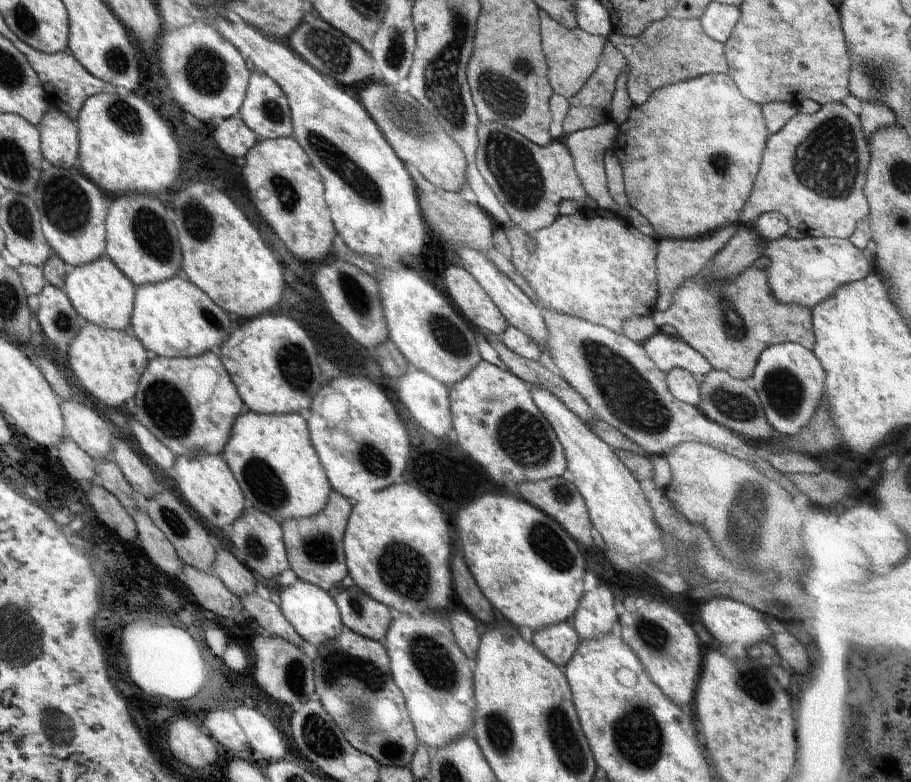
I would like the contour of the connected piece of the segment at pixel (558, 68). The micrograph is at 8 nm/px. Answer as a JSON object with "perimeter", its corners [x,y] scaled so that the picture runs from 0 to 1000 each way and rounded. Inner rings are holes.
{"perimeter":[[[592,13],[594,32],[594,61],[598,70],[602,84],[602,104],[606,116],[610,121],[626,127],[630,124],[648,101],[648,97],[658,87],[663,59],[666,49],[661,46],[648,45],[636,35],[631,38],[622,38],[615,35],[597,14]]]}

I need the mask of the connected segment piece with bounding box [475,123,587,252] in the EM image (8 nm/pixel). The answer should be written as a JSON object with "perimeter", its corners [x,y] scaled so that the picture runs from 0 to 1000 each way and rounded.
{"perimeter":[[[527,159],[521,207],[532,235],[540,243],[564,290],[578,301],[577,316],[585,322],[585,298],[606,288],[614,276],[614,262],[620,256],[643,263],[644,247],[632,224],[626,194],[617,180],[606,180],[593,188],[551,159]]]}

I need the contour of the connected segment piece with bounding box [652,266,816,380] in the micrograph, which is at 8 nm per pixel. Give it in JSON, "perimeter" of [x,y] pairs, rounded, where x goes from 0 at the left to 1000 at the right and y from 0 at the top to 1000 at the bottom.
{"perimeter":[[[828,340],[811,349],[801,359],[779,359],[774,348],[760,357],[751,358],[748,368],[740,373],[738,389],[733,396],[719,398],[716,410],[724,421],[735,422],[738,427],[746,430],[753,439],[768,450],[784,473],[793,473],[804,483],[819,486],[828,478],[828,469],[832,457],[844,442],[856,439],[878,440],[887,448],[894,448],[896,432],[891,414],[891,402],[887,394],[874,389],[858,389],[844,373],[842,354],[838,345]]]}

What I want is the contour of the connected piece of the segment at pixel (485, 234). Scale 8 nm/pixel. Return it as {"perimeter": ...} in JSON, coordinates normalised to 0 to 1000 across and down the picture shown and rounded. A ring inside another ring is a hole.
{"perimeter":[[[448,211],[445,215],[452,228],[462,271],[467,272],[470,286],[477,297],[481,299],[485,297],[485,302],[494,312],[508,311],[531,324],[544,317],[541,307],[543,285],[533,271],[530,271],[525,263],[512,258],[503,247],[487,244],[474,237],[465,229],[464,224],[461,224],[461,220],[457,219],[457,215]]]}

